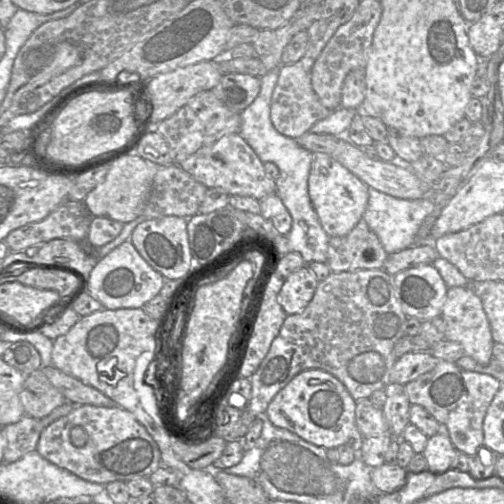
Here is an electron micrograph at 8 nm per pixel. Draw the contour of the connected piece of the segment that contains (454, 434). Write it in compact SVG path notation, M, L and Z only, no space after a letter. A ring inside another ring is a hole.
M438 361L431 371L404 386L411 405L420 405L426 409L446 427L455 449L473 456L483 446L483 421L502 385L491 375L462 369L456 363Z

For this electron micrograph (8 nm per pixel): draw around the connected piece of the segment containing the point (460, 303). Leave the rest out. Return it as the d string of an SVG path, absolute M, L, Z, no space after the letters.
M469 286L448 288L441 318L445 323L445 339L459 343L465 355L479 364L487 365L493 360L495 342L492 338L490 324L481 299Z

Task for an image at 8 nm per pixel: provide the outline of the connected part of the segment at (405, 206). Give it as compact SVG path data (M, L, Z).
M369 187L369 198L364 220L369 228L377 235L388 255L405 250L415 245L433 245L435 241L431 236L425 240L419 240L417 233L425 218L434 210L434 204L430 196L417 200L400 199L377 191Z

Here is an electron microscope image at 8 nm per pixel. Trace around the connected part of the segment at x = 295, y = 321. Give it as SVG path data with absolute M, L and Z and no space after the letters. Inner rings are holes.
M363 269L355 272L340 273L332 272L326 279L318 283L315 294L306 309L301 314L288 315L284 320L279 334L271 343L267 355L260 363L256 372L249 378L251 382L251 395L247 410L255 416L263 416L275 395L284 388L294 378L294 376L308 369L321 369L335 376L343 383L355 401L362 398L368 398L376 390L384 389L391 383L391 373L396 362L396 358L393 354L393 348L395 343L406 335L407 318L408 317L403 312L401 304L396 297L396 292L393 286L393 276L383 269Z

